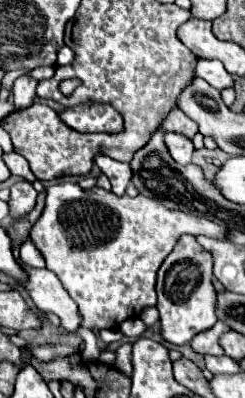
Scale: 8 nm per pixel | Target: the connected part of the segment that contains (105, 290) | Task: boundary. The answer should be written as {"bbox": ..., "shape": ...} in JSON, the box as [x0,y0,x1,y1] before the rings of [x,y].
{"bbox":[29,183,227,329],"shape":[[[59,183],[45,189],[45,209],[31,227],[29,237],[43,255],[45,267],[59,277],[65,291],[79,305],[83,327],[115,329],[125,319],[137,317],[141,309],[157,303],[157,269],[183,233],[227,239],[221,225],[167,209],[145,195],[117,197],[99,187],[83,191],[77,183]]]}

